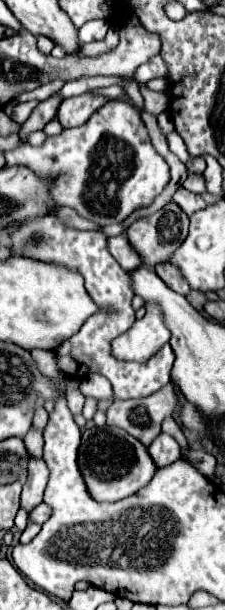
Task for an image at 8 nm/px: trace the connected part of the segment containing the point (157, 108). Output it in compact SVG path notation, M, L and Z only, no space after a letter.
M143 86L143 88L141 88L141 94L143 94L143 98L145 98L145 110L147 110L149 114L159 116L161 112L167 110L169 98L167 98L165 92L153 92L153 90L149 90L147 86Z

